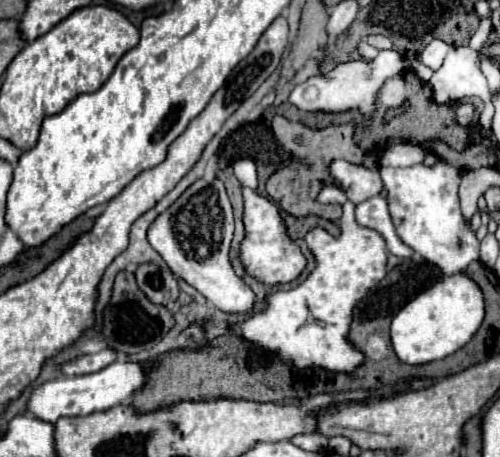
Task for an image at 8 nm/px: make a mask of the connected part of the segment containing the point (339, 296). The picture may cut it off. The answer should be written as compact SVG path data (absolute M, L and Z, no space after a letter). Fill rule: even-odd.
M344 204L344 216L342 216L342 232L340 236L328 234L324 228L314 228L306 234L306 242L310 252L316 256L316 268L314 272L300 282L294 290L278 290L268 296L268 310L264 314L252 314L248 320L240 322L236 326L238 334L248 338L250 342L256 342L262 348L278 352L284 360L292 362L296 368L306 366L322 366L332 372L350 372L354 370L362 360L362 352L358 352L348 340L346 334L350 330L352 310L356 302L386 276L386 244L384 238L370 228L358 226L354 222L354 204Z

